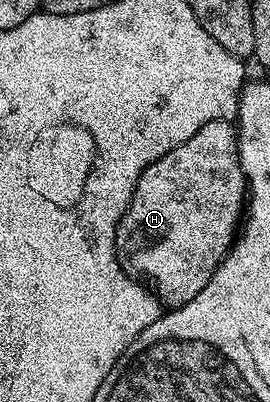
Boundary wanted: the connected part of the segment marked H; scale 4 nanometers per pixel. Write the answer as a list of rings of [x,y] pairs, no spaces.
[[[218,119],[201,125],[189,141],[141,173],[115,234],[119,263],[128,275],[142,280],[164,308],[193,301],[231,250],[247,198],[236,124]]]

